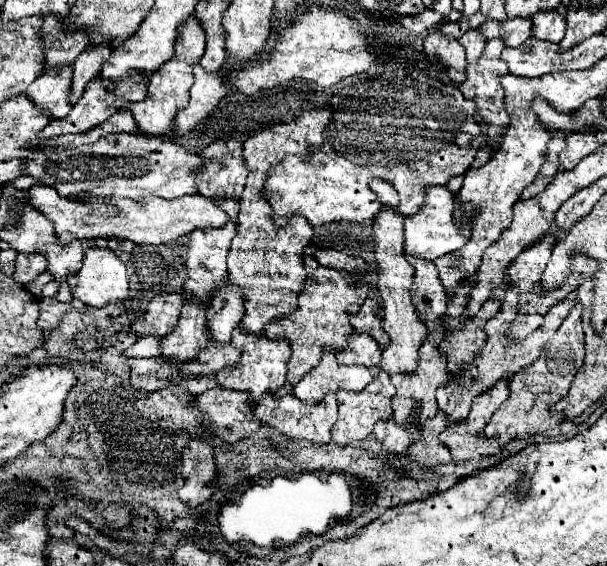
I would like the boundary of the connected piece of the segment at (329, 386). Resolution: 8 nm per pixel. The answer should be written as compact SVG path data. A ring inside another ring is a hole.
M332 352L322 356L322 362L294 386L294 396L306 406L320 404L328 394L336 394L338 390L362 392L370 384L372 376L368 368L360 366L338 366Z

